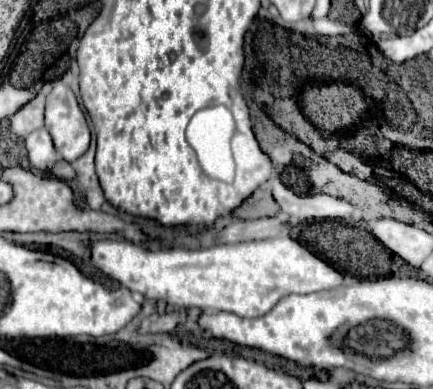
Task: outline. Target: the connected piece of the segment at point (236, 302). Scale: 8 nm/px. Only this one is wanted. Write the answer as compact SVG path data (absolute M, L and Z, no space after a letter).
M291 237L215 245L201 251L183 247L149 251L127 241L107 239L91 243L91 261L127 289L149 299L163 299L169 307L199 307L203 311L227 311L239 317L261 317L291 293L331 291L345 283L341 271Z

